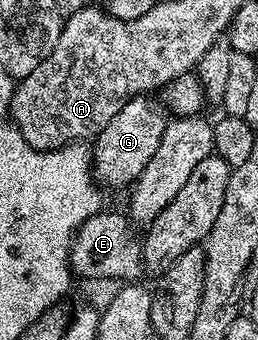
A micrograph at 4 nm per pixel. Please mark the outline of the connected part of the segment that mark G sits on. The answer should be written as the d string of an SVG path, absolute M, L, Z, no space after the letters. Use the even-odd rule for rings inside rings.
M149 95L134 96L100 130L100 134L92 141L92 171L99 185L110 188L129 189L135 180L140 178L144 166L156 154L156 146L160 146L160 138L164 138L164 130L168 123L168 113L157 99ZM158 103L158 104L157 104ZM107 184L107 185L106 185Z

